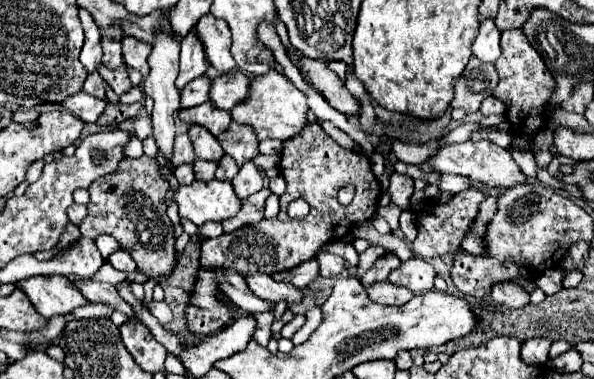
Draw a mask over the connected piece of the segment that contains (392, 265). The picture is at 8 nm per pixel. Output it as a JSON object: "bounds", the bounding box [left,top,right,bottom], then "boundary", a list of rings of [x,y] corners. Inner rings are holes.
{"bounds":[362,252,400,286],"boundary":[[[386,252],[380,256],[374,266],[362,276],[362,284],[368,286],[368,282],[386,282],[388,274],[400,266],[400,258],[394,252]]]}

